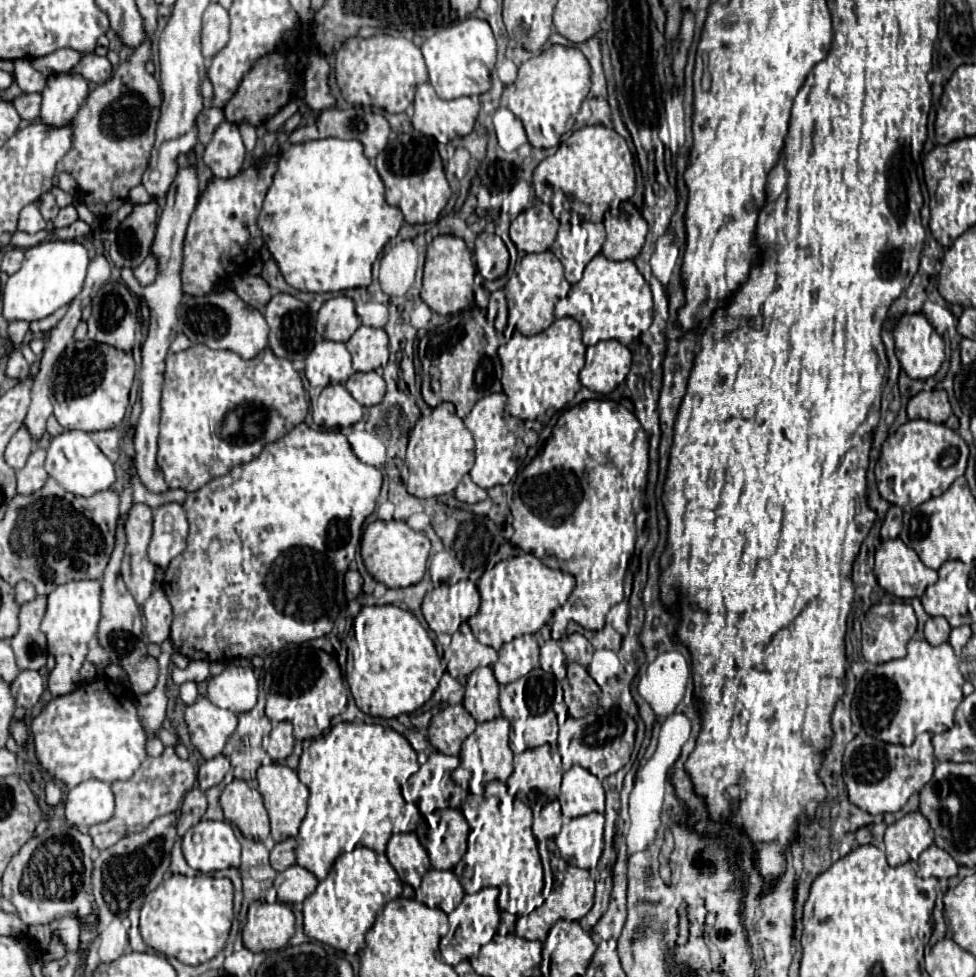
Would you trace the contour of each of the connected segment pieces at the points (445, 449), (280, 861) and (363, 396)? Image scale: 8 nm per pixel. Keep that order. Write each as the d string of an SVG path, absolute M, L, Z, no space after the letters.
M438 404L428 418L420 418L410 432L404 466L402 484L407 492L418 498L432 498L450 494L464 474L474 466L474 440L464 422L456 416L454 404Z
M288 838L284 842L278 842L272 852L270 852L270 864L274 870L282 872L284 868L292 866L296 862L296 854L294 854L294 848L296 848L296 840L294 838Z
M356 372L354 376L348 378L348 382L344 386L356 402L360 402L362 406L368 406L368 408L378 404L384 398L384 392L386 392L384 378L378 376L376 372L366 372L366 374Z

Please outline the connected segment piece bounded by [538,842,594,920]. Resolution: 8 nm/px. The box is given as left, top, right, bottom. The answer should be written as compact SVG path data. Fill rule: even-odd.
M545 842L538 843L538 851L544 870L544 899L551 894L556 882L562 918L580 920L586 916L594 904L594 880L590 878L590 872L570 866L562 858L554 856Z

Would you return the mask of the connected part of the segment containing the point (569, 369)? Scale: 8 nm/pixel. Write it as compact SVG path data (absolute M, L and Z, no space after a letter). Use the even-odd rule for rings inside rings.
M572 318L554 320L550 328L536 336L514 332L510 342L498 348L502 365L500 381L508 396L506 412L522 420L544 422L546 414L562 410L582 388L578 374L584 368L584 354L586 346L582 344L582 328Z

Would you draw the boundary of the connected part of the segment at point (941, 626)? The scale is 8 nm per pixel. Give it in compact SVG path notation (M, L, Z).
M928 618L926 626L924 626L924 638L928 644L932 646L940 646L944 642L948 642L950 636L950 624L944 618Z

